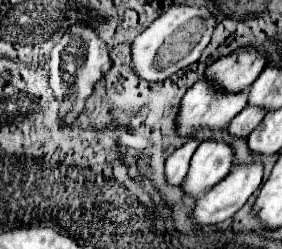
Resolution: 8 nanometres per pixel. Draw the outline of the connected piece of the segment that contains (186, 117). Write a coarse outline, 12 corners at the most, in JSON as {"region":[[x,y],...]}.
{"region":[[201,78],[179,102],[177,136],[221,130],[245,94],[215,96]]}

